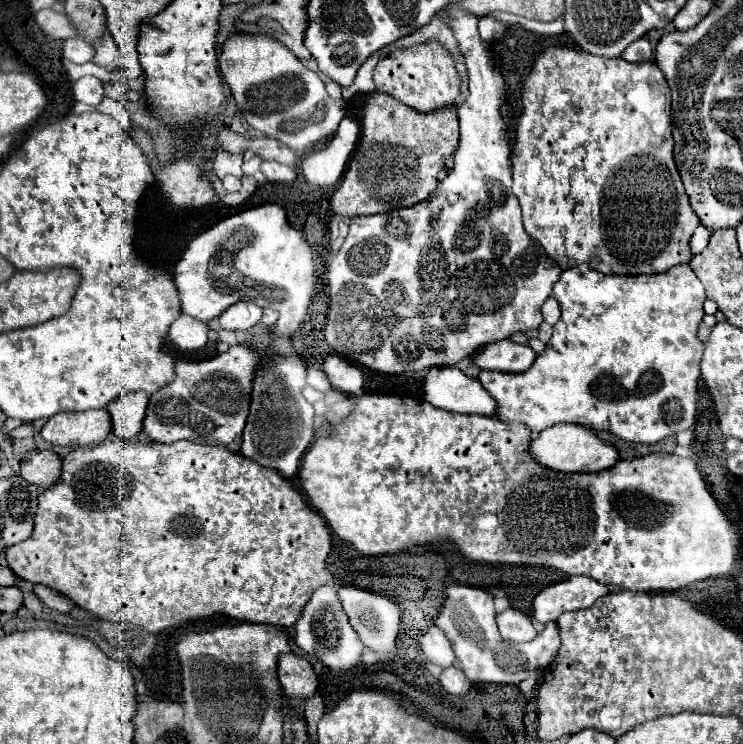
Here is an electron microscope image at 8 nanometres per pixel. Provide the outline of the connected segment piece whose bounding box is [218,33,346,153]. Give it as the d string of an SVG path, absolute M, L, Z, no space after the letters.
M236 33L222 45L218 63L244 121L294 151L308 151L318 141L336 133L338 123L346 115L346 103L332 99L318 73L304 67L300 59L288 51L288 47L276 43L276 39Z

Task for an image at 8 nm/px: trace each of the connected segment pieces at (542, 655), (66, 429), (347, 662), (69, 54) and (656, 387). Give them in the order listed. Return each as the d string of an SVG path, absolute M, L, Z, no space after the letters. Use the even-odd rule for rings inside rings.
M458 583L448 585L446 601L440 615L436 617L436 625L446 631L448 639L452 641L458 665L472 683L518 685L530 675L532 669L548 667L560 649L560 635L556 623L546 623L544 631L534 641L520 645L504 641L494 621L494 597L480 587L468 587Z
M104 409L82 413L56 413L42 427L42 437L62 447L96 445L112 431L110 413Z
M324 585L314 591L312 599L304 605L302 615L294 625L294 633L296 633L294 641L300 649L304 649L306 653L312 653L316 659L320 659L326 667L334 671L348 671L360 663L364 645L358 633L352 629L348 615L340 605L338 585Z
M70 37L62 45L62 53L72 63L88 63L94 57L94 47L82 41L80 37Z
M688 263L676 265L668 271L654 273L654 275L604 275L594 269L588 269L586 265L576 265L572 269L562 271L558 283L554 285L554 299L560 305L562 317L554 325L554 333L550 343L546 345L544 353L536 357L536 363L532 371L524 371L524 375L500 375L492 371L481 371L478 379L483 387L490 391L490 395L500 403L496 409L496 417L504 421L516 421L516 423L526 423L534 433L540 433L544 427L552 427L556 423L576 423L584 425L590 429L606 429L616 433L618 437L626 441L640 441L640 443L656 443L662 441L668 435L674 435L678 431L688 429L696 421L696 395L698 395L698 379L700 379L700 359L704 353L704 343L698 339L698 325L704 319L704 309L702 303L706 301L704 287L700 279L694 275Z

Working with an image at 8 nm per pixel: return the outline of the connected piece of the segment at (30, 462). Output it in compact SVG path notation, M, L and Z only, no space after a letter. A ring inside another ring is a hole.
M34 451L22 461L22 477L40 489L52 487L60 479L62 459L52 451Z

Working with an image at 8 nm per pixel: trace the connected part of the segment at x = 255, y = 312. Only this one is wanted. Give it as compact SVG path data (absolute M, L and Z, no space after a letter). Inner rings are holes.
M240 301L234 303L232 307L228 307L220 317L220 325L222 329L230 329L230 331L250 331L252 327L256 327L260 323L262 317L262 309L258 305L254 305L252 301Z

